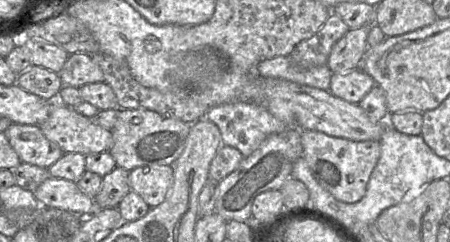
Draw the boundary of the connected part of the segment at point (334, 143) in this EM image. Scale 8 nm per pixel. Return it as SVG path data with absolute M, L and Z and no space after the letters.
M301 131L303 158L317 182L337 200L356 203L366 194L370 176L381 155L380 141L351 141L318 131Z

